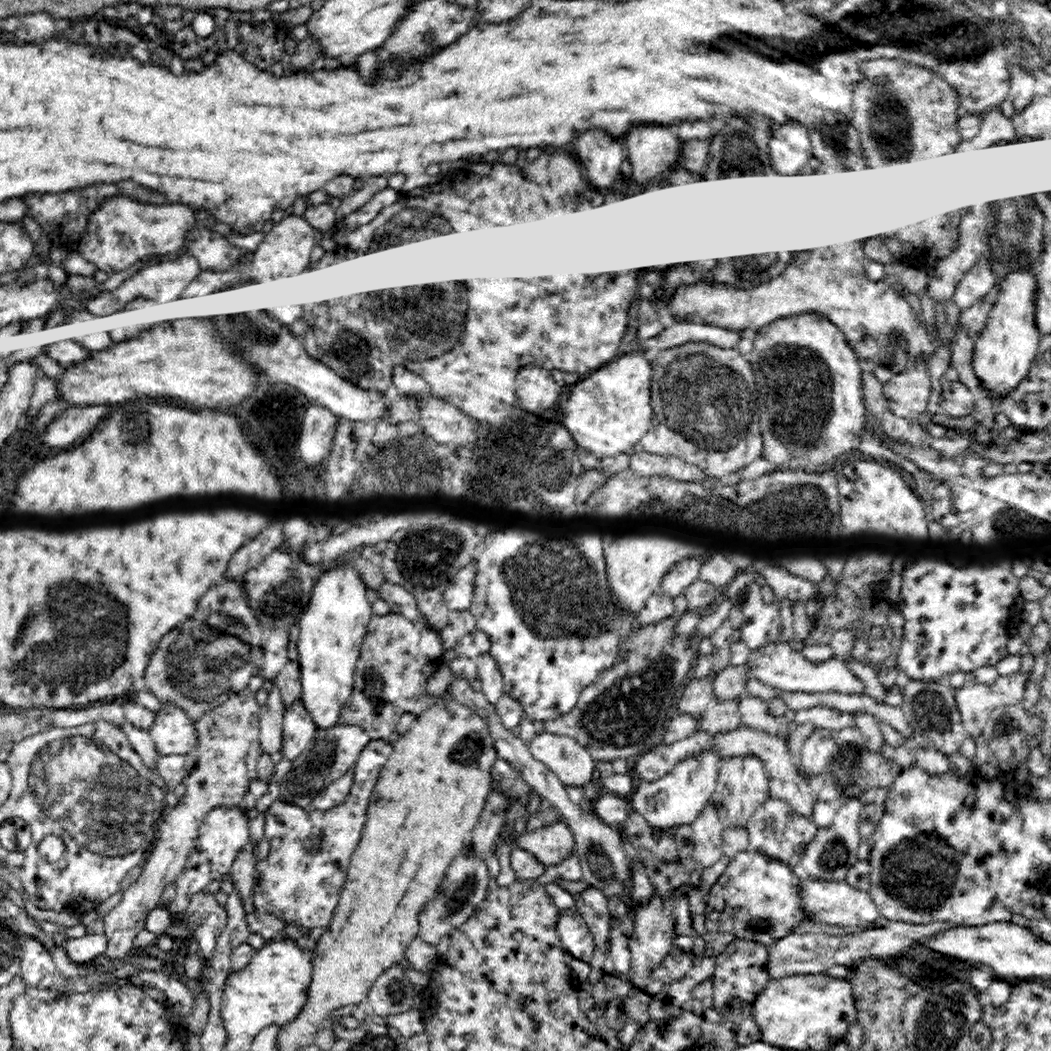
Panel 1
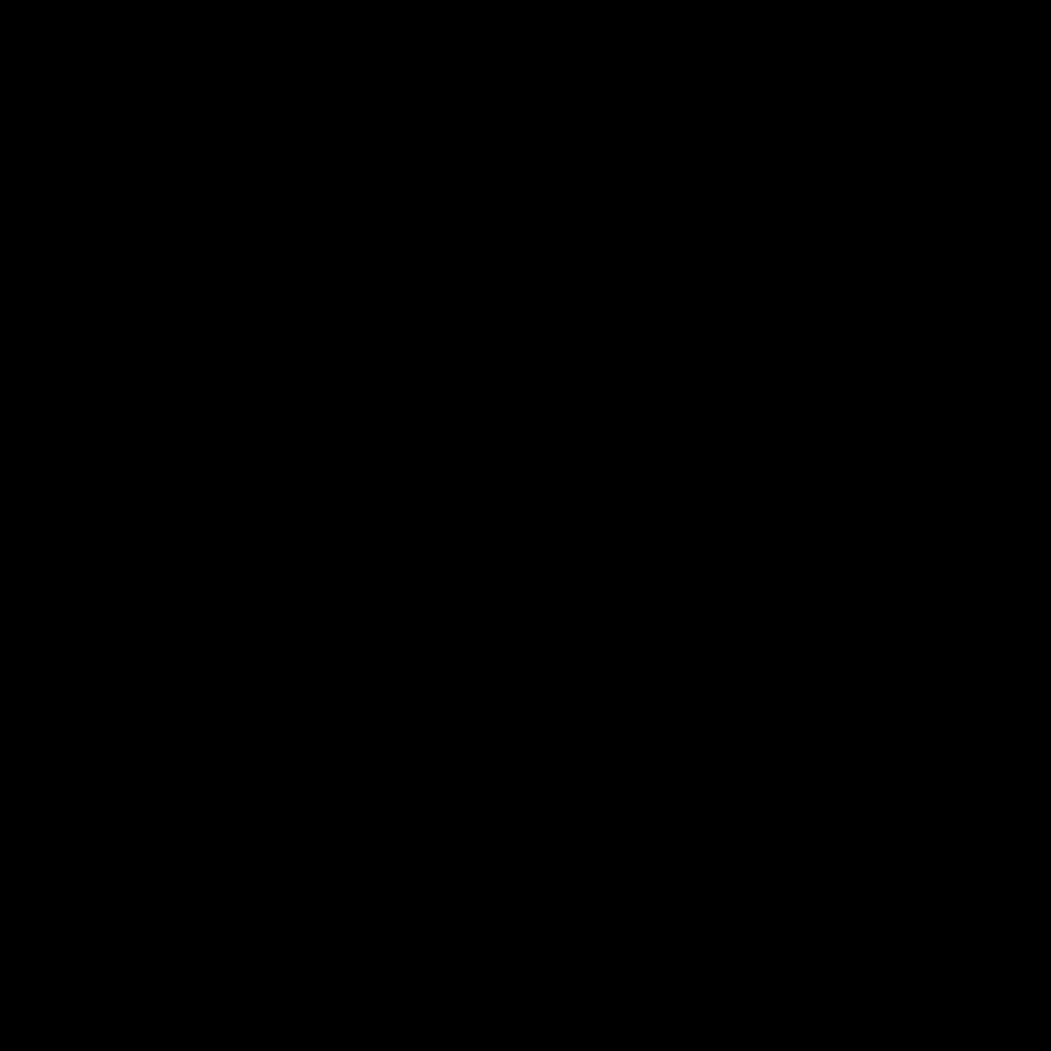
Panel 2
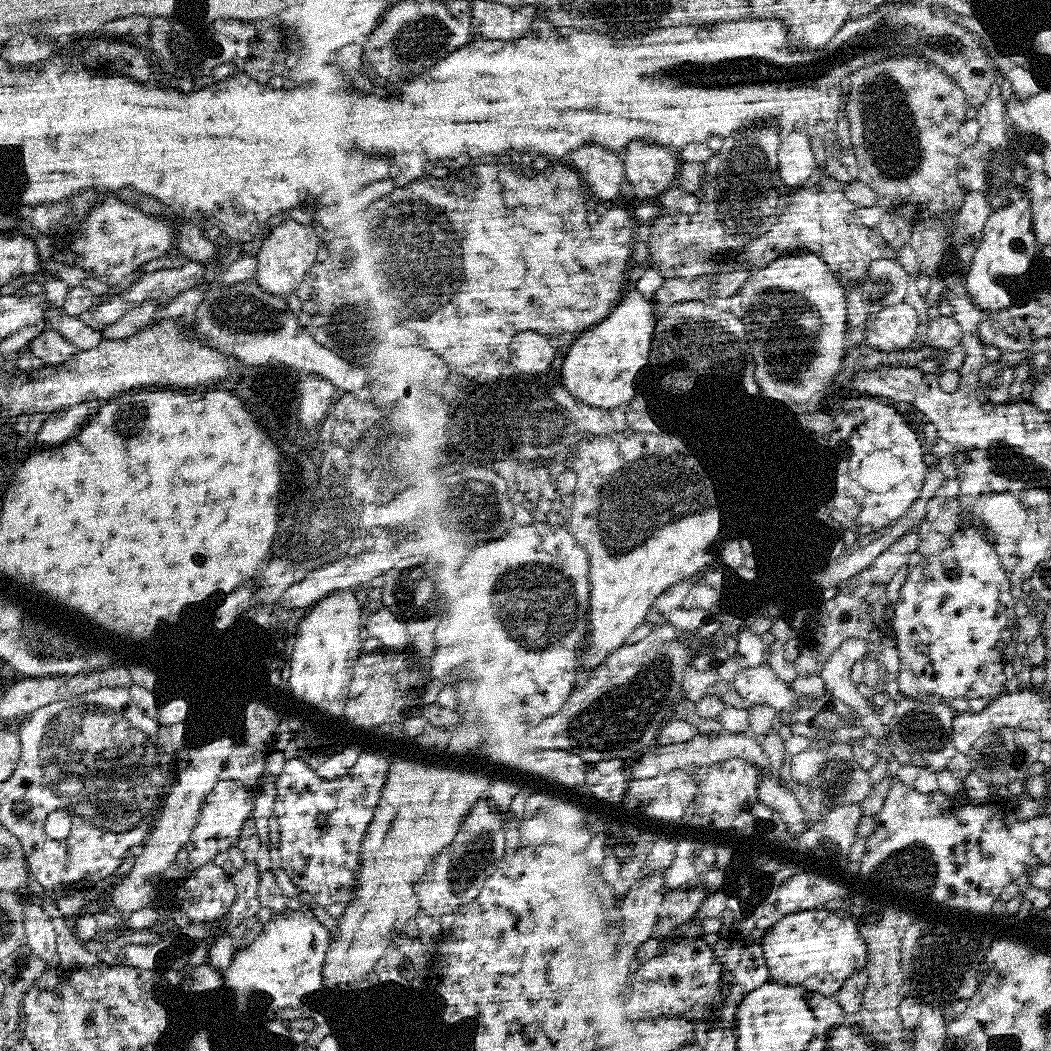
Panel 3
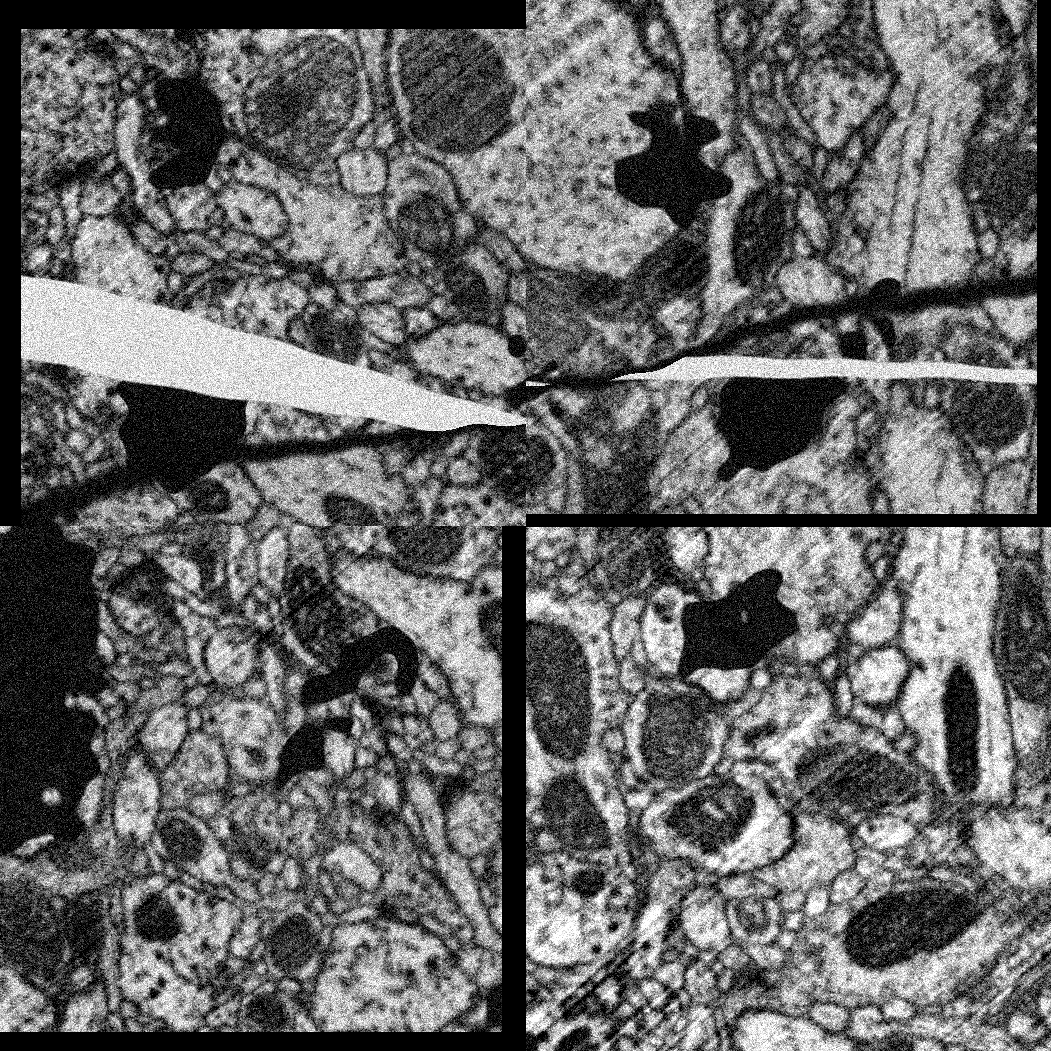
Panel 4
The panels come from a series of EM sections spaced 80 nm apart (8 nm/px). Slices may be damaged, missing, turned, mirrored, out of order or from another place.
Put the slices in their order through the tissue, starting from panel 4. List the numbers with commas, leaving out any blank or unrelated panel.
4, 3, 1

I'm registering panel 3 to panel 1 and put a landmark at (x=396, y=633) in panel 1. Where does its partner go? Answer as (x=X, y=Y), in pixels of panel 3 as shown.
(x=386, y=669)

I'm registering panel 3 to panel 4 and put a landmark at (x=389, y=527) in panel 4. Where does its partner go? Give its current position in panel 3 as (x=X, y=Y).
(x=532, y=643)

